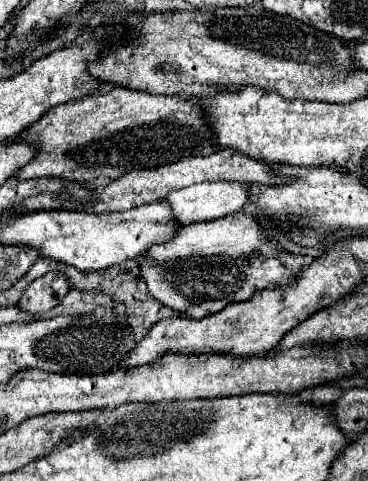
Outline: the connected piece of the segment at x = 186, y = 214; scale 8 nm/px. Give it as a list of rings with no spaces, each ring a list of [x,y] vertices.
[[[203,182],[191,188],[175,190],[165,200],[171,204],[175,218],[185,226],[239,212],[249,202],[249,196],[251,192],[247,184]]]

